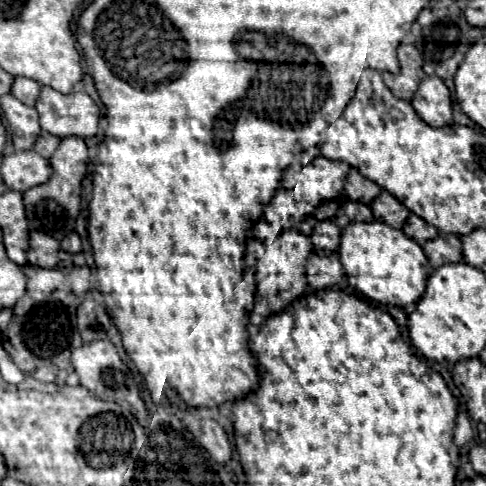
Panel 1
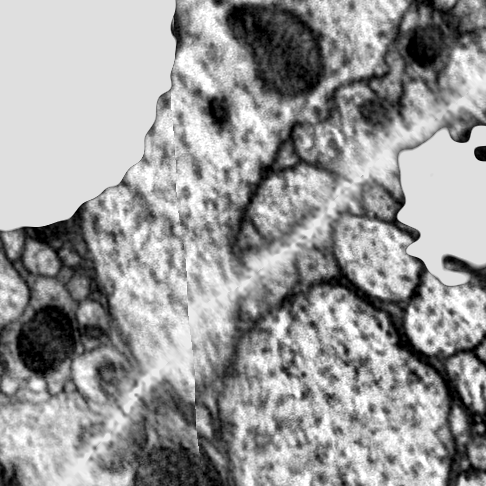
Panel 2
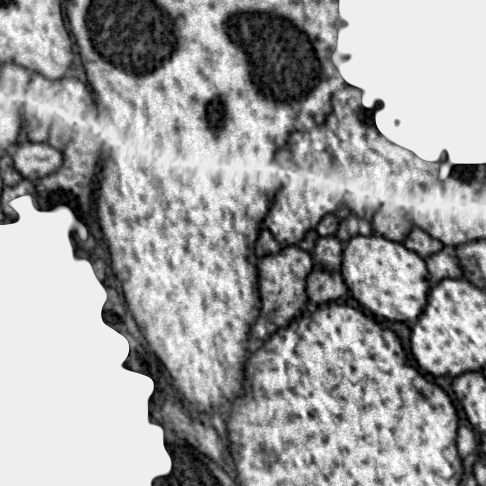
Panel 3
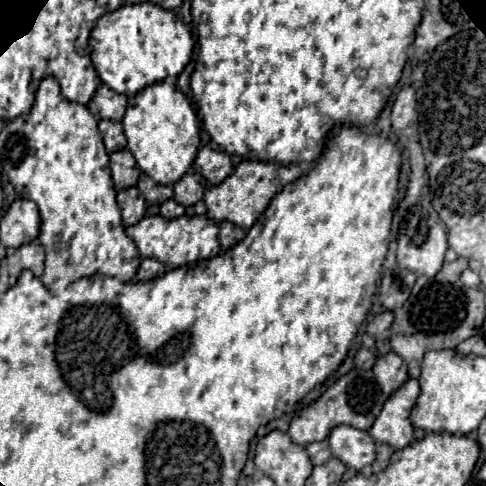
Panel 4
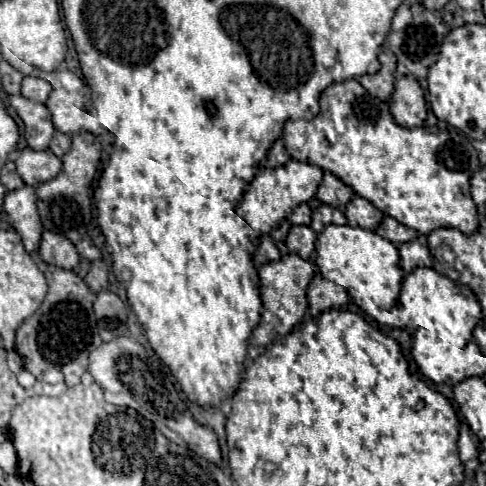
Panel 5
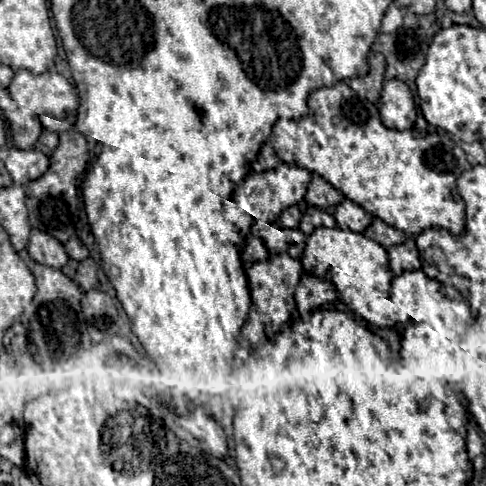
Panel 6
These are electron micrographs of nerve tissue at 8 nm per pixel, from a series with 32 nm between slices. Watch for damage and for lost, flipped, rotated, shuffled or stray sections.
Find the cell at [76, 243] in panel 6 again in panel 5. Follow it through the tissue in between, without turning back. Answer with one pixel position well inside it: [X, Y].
[87, 249]

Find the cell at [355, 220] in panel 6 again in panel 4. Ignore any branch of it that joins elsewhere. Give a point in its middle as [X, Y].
[124, 171]

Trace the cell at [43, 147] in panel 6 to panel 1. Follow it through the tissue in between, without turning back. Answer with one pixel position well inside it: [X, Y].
[46, 144]

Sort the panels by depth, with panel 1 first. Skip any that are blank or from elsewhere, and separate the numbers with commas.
1, 4, 3, 2, 5, 6

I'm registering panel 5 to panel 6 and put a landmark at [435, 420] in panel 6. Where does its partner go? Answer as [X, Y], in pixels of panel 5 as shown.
[426, 423]

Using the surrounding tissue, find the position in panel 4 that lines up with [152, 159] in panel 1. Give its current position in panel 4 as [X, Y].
[246, 371]

